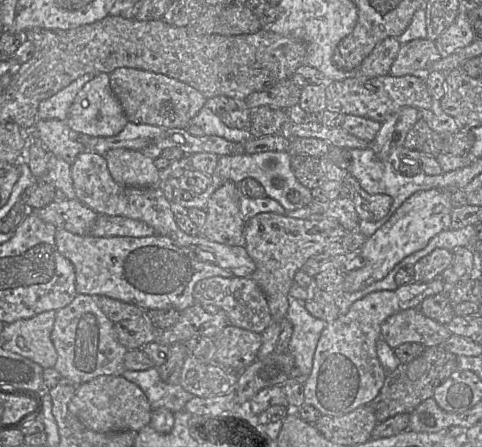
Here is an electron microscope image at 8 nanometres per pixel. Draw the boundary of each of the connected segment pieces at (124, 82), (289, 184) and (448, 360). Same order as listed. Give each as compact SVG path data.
M118 68L110 75L110 87L119 100L129 122L184 128L206 105L207 99L192 86L175 78L135 68Z
M287 151L219 156L214 174L235 184L239 184L245 178L255 179L264 188L266 196L276 200L286 211L307 206L312 201L311 190L299 183L294 176L291 169L291 155Z
M442 346L425 348L424 352L413 361L400 364L393 372L387 373L384 384L373 402L377 422L384 422L397 414L410 414L423 401L433 397L435 389L457 369L457 356Z

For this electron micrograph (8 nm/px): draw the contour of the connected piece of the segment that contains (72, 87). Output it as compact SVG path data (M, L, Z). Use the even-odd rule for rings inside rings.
M92 73L80 76L55 95L41 101L38 106L37 118L39 120L57 119L66 121L75 96L95 76Z

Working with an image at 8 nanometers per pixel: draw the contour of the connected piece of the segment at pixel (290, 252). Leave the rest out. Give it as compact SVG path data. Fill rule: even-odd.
M264 212L245 223L243 245L256 265L250 278L264 292L272 321L282 322L286 318L289 307L288 294L296 272L301 270L310 257L323 253L328 244L346 233L338 221L326 216L311 220Z

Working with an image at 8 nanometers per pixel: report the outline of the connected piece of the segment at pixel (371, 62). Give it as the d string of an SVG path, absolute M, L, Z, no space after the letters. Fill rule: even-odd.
M388 37L379 42L358 67L358 76L372 78L388 75L400 46L395 37Z

